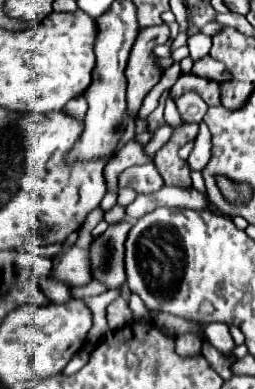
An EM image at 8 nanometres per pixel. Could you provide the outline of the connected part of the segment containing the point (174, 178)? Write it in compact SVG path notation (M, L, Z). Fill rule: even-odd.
M195 126L193 128L179 128L173 130L173 136L169 138L169 142L155 154L153 164L157 166L157 170L161 172L161 178L165 182L165 186L179 186L179 188L191 188L191 170L187 160L179 158L179 148L187 144L187 140L195 138Z

